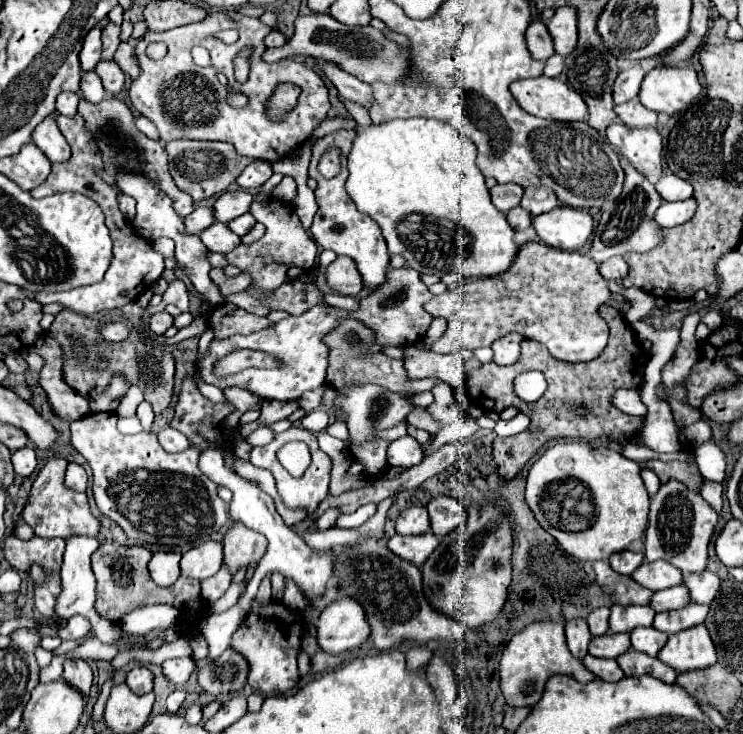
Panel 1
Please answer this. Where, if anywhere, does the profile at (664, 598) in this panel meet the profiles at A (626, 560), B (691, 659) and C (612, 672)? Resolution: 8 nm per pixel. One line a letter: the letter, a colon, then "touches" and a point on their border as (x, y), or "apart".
A: apart
B: apart
C: apart

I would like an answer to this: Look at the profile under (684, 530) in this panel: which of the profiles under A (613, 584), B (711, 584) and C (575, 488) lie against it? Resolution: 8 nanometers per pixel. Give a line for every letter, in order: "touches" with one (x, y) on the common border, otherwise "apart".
A: apart
B: touches (695, 571)
C: touches (648, 519)

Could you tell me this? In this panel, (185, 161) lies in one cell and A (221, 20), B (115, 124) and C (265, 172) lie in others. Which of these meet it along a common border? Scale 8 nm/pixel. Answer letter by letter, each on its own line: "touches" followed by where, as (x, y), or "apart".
A: touches (214, 140)
B: touches (173, 178)
C: touches (245, 167)

